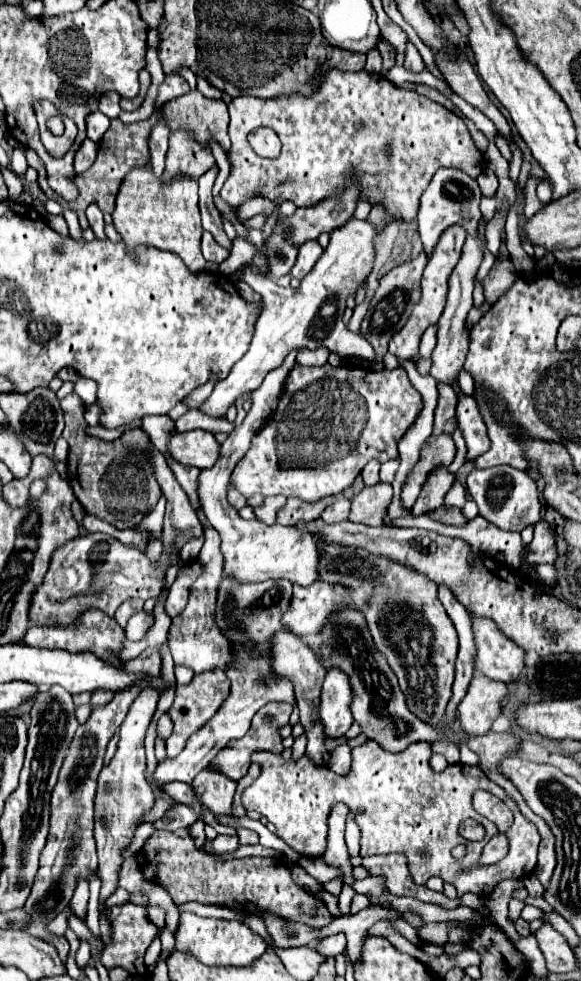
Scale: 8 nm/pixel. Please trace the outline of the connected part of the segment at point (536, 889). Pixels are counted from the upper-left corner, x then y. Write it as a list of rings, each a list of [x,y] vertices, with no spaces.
[[[534,875],[524,877],[524,885],[526,885],[530,897],[542,897],[542,895],[544,895],[544,887],[540,885],[540,881],[538,881]]]

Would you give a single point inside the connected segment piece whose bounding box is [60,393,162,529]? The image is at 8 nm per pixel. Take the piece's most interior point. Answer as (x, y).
(114, 481)

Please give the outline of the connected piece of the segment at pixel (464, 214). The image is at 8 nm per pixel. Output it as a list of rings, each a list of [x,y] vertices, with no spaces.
[[[440,167],[436,171],[436,175],[432,177],[428,189],[420,199],[420,209],[418,209],[418,231],[424,243],[424,251],[428,255],[438,243],[438,237],[442,235],[442,231],[448,229],[450,225],[460,223],[468,233],[476,233],[476,225],[480,221],[480,197],[482,197],[480,185],[462,169]]]

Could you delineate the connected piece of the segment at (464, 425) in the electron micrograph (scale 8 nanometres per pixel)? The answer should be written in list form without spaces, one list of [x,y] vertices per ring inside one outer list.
[[[454,383],[456,395],[458,395],[458,407],[456,407],[456,419],[458,419],[458,427],[466,439],[466,459],[472,461],[476,457],[480,457],[488,447],[490,447],[490,439],[486,435],[486,425],[484,419],[478,411],[476,399],[470,395],[464,395],[460,391],[460,385]]]

